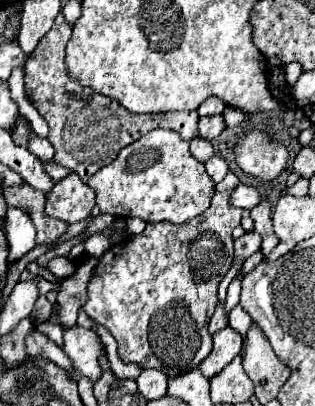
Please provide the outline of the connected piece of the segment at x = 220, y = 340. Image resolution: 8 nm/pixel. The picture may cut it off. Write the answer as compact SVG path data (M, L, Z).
M224 327L218 333L214 333L214 349L212 353L202 361L200 371L204 377L214 377L220 373L238 353L242 351L242 335L234 331L232 327Z

